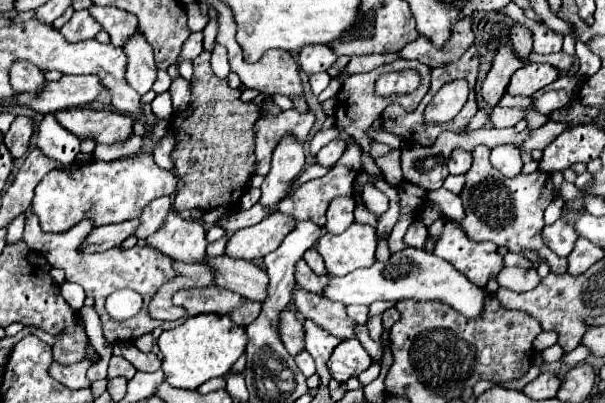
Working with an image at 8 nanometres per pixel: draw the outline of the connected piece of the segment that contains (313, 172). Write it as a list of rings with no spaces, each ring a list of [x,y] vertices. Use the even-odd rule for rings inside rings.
[[[314,164],[314,166],[306,168],[306,170],[298,176],[298,180],[296,180],[296,186],[294,186],[294,188],[298,188],[300,184],[304,184],[304,182],[308,182],[308,180],[312,180],[312,178],[320,178],[320,176],[328,174],[328,170],[330,170],[330,168],[324,168],[324,166],[320,166],[320,164]]]

